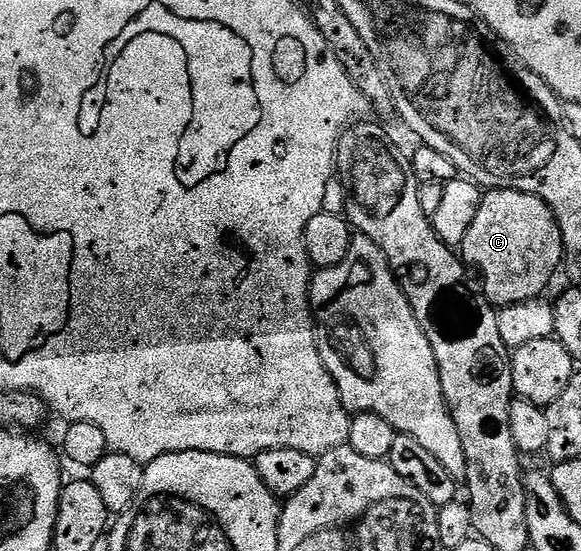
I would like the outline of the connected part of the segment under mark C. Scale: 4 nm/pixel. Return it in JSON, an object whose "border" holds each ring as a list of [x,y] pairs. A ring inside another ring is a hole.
{"border":[[[490,189],[482,196],[480,213],[464,237],[460,255],[482,274],[485,298],[495,308],[537,299],[564,263],[560,225],[540,197],[512,189]]]}

